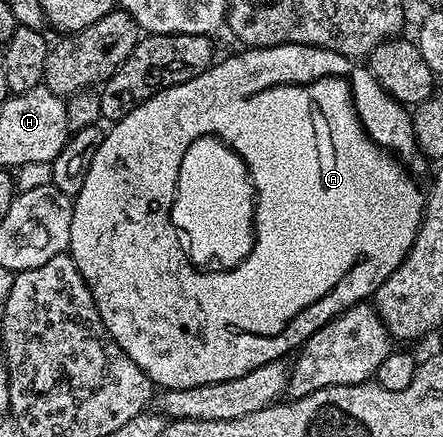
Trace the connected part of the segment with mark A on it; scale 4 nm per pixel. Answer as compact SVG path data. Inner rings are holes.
M294 42L278 46L255 46L242 51L242 54L233 54L222 62L221 59L214 61L209 70L195 76L195 80L187 80L183 84L175 84L159 91L143 104L139 104L139 108L127 112L127 116L112 123L105 130L105 139L103 144L99 144L99 152L95 152L95 160L91 160L91 168L87 172L87 180L83 180L83 188L79 188L73 198L71 240L67 253L75 260L95 300L95 308L115 344L119 344L119 348L123 348L123 352L127 352L127 356L131 356L137 367L152 380L154 387L161 390L195 388L199 384L235 380L239 376L247 376L247 372L255 372L255 368L263 364L284 359L284 354L292 355L331 319L344 314L358 302L372 299L377 289L389 279L391 272L395 272L395 268L399 268L401 261L407 257L417 229L421 226L422 187L409 186L409 182L401 178L401 170L397 170L397 166L393 166L393 162L389 162L385 154L377 154L377 150L373 150L373 146L365 142L365 134L361 134L361 126L385 126L385 138L397 138L397 142L409 142L414 138L410 111L385 92L368 68L334 50ZM210 136L220 138L244 160L255 191L253 247L246 258L230 270L206 270L194 266L183 249L182 235L174 228L171 217L173 197L177 195L179 164L183 164L183 156L191 143ZM365 186L381 186L381 198L385 198L385 238L377 234L377 222L361 218L361 214L369 214L369 210L373 210L373 206L357 206L361 198L373 198L373 190L365 190ZM361 254L369 254L369 282L341 282L345 266L349 266L353 258L361 258Z

